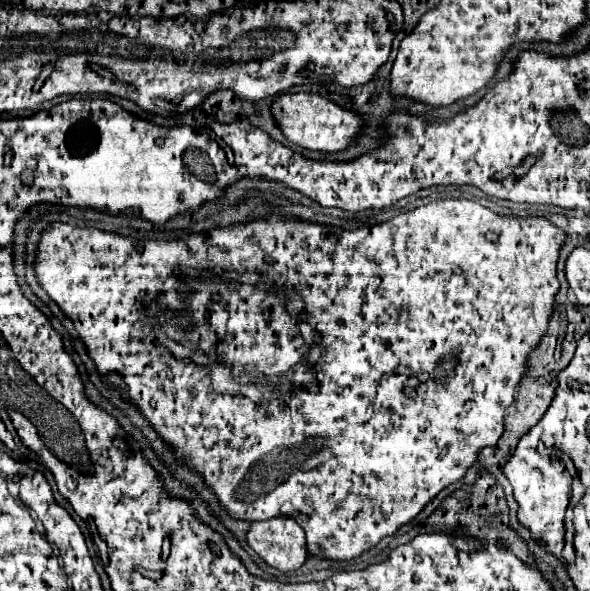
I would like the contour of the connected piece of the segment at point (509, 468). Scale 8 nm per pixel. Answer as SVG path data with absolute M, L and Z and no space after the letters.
M534 426L516 446L516 452L504 466L504 474L514 488L514 498L518 502L518 520L530 530L534 540L540 540L542 548L556 558L560 558L560 546L564 546L564 512L570 500L572 476L566 472L558 456L540 456L538 446L540 428Z

